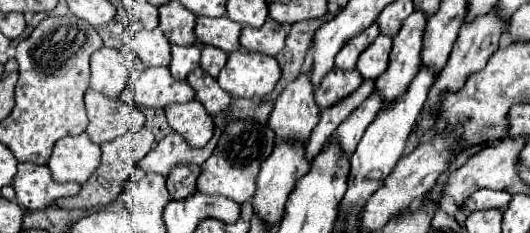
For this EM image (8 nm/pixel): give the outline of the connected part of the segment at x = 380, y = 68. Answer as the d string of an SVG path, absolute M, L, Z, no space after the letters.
M379 35L359 57L357 71L363 79L377 79L387 71L389 65L389 53L391 53L391 37Z

